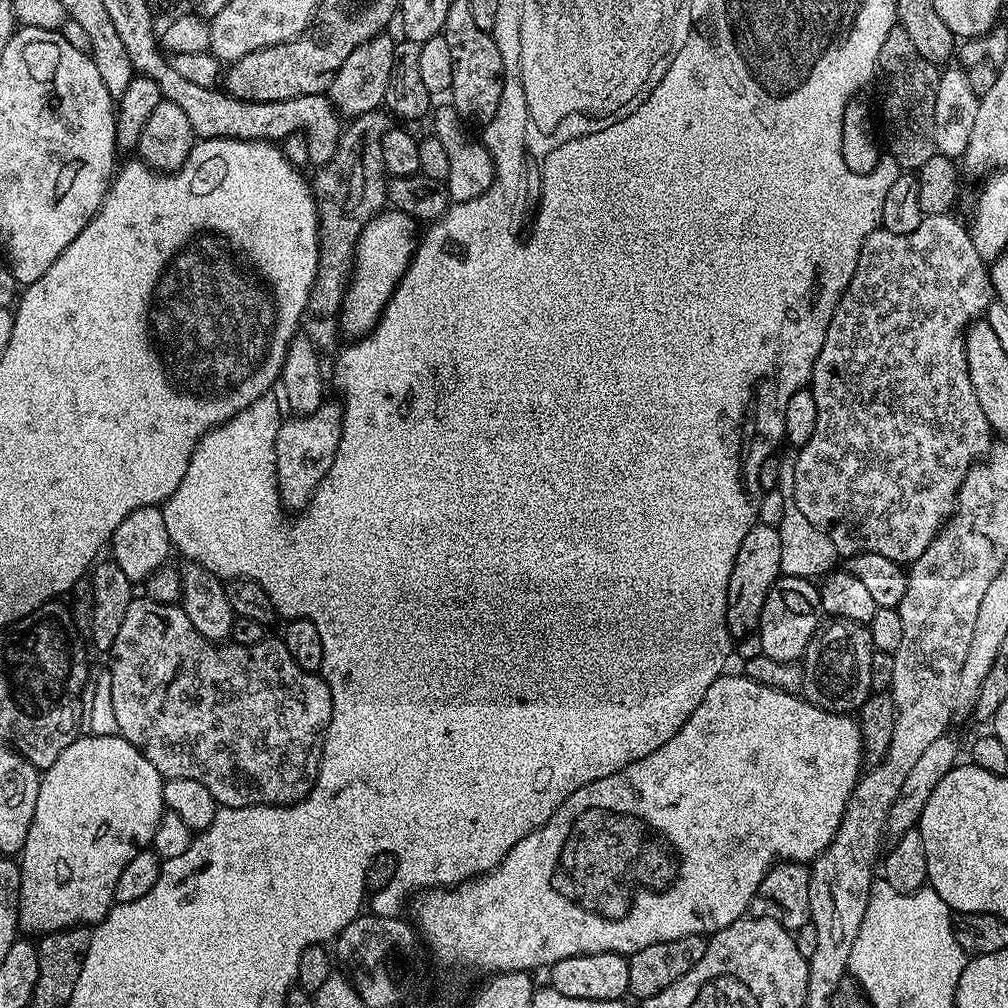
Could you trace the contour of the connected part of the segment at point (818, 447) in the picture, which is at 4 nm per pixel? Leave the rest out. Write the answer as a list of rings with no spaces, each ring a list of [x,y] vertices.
[[[952,214],[946,216],[925,216],[924,221],[918,226],[918,230],[914,230],[914,234],[890,234],[881,226],[873,230],[864,239],[864,245],[858,258],[858,266],[854,270],[854,278],[850,278],[850,286],[844,291],[838,306],[834,310],[834,318],[826,330],[826,342],[822,342],[822,350],[814,362],[810,387],[814,394],[814,406],[818,406],[818,423],[814,425],[814,434],[810,434],[810,442],[799,445],[798,451],[795,453],[794,502],[798,506],[798,510],[802,510],[802,515],[807,520],[814,522],[814,526],[818,526],[818,530],[822,530],[828,535],[830,542],[834,542],[837,553],[844,558],[854,554],[869,552],[870,554],[882,554],[885,558],[890,558],[894,562],[905,566],[911,565],[912,561],[918,559],[926,550],[926,546],[930,542],[934,542],[934,538],[940,533],[941,528],[947,524],[949,516],[952,515],[956,507],[956,495],[960,492],[960,487],[966,478],[966,474],[972,469],[973,464],[983,461],[987,457],[988,449],[994,443],[992,427],[986,422],[986,414],[982,414],[982,406],[978,406],[978,398],[974,398],[974,386],[970,386],[970,374],[966,366],[966,350],[964,349],[964,332],[968,329],[968,325],[973,320],[983,317],[987,313],[990,293],[993,291],[992,278],[989,265],[980,257],[978,250],[974,250],[971,231],[965,225],[963,228],[954,217],[955,215]]]

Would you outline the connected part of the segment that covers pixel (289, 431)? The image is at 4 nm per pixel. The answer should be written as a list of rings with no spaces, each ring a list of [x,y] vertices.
[[[324,402],[318,410],[314,410],[314,414],[293,415],[288,419],[281,423],[276,435],[276,485],[280,491],[280,502],[285,509],[302,510],[312,500],[322,478],[326,478],[330,466],[334,466],[334,454],[338,454],[338,442],[342,438],[344,409],[339,403]]]

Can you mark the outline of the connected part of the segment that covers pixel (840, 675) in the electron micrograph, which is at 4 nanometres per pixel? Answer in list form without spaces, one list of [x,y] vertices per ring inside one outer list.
[[[838,619],[825,623],[802,657],[804,699],[828,712],[855,713],[874,691],[873,651],[865,625]]]

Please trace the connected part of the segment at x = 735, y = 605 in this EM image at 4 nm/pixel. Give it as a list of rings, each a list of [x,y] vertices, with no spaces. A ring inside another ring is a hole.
[[[757,522],[742,538],[738,554],[734,558],[734,570],[728,583],[728,601],[726,602],[726,626],[733,638],[739,638],[757,631],[762,618],[762,606],[772,583],[781,575],[782,538],[780,529],[775,524]]]

